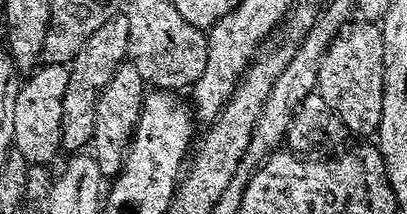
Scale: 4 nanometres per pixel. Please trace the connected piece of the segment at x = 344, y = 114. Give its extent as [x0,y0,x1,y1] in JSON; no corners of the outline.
[315,23,382,133]

